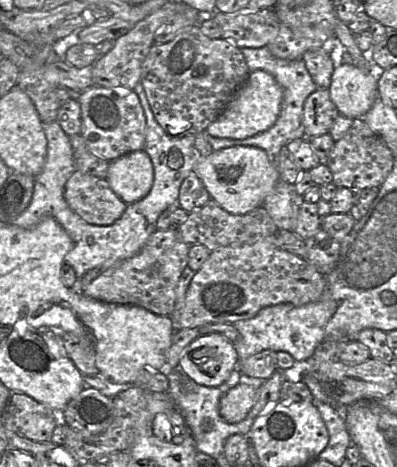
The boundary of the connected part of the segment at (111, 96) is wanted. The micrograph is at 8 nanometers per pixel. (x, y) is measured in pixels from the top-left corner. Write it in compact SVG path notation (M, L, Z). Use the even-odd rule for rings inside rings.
M92 85L82 91L77 100L81 106L81 134L89 150L112 162L125 154L144 149L146 116L134 90L108 89Z

